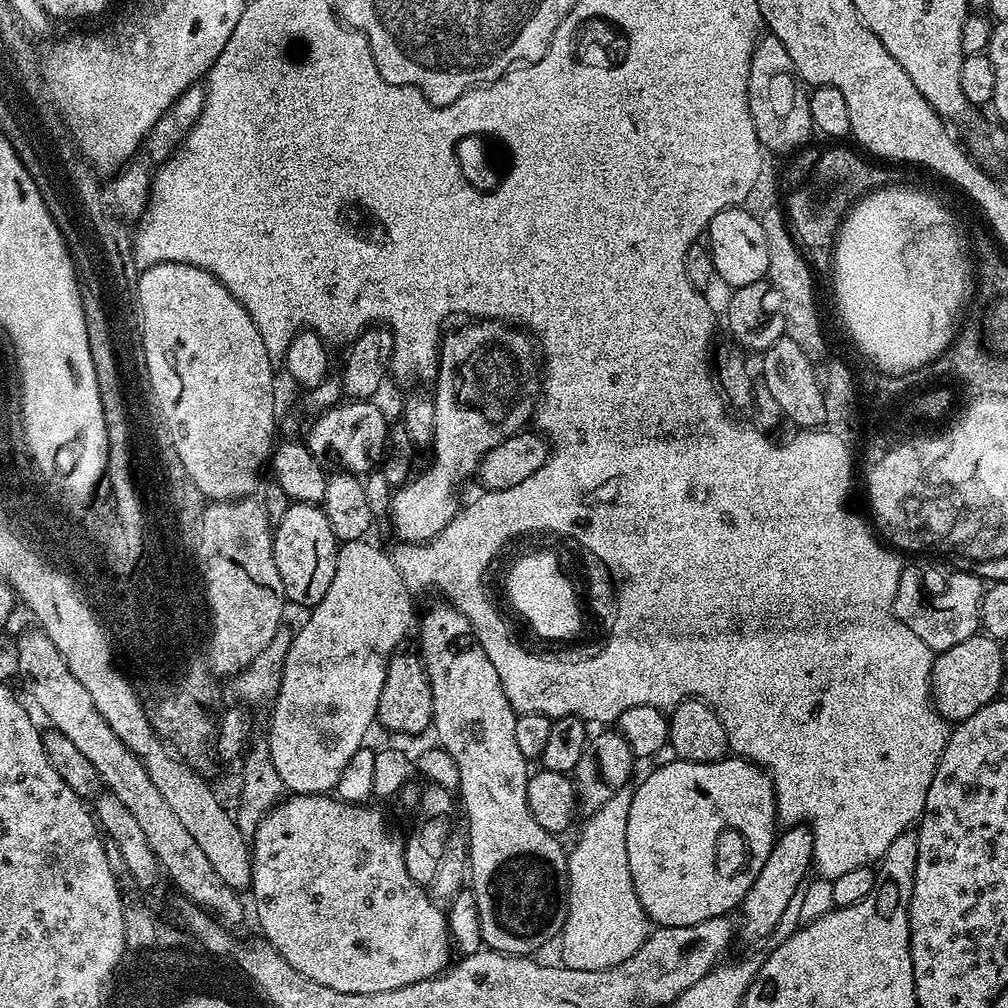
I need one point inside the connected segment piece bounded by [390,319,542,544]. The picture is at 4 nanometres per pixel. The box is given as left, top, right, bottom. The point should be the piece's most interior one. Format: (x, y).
(488, 379)

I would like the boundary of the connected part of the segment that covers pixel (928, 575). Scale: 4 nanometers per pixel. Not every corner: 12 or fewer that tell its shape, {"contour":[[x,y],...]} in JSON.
{"contour":[[905,563],[892,610],[933,653],[981,631],[986,584]]}

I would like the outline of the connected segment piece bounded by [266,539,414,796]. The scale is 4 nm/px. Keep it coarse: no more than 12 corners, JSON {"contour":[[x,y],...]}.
{"contour":[[367,539],[296,628],[266,745],[335,789],[377,723],[413,593]]}

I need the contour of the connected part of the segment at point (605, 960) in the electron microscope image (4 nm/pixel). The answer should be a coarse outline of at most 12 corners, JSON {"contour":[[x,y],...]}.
{"contour":[[625,786],[568,852],[563,967],[606,970],[646,942]]}

